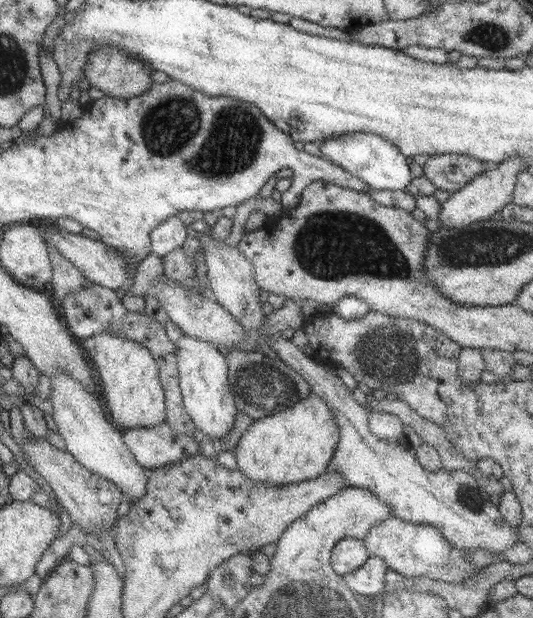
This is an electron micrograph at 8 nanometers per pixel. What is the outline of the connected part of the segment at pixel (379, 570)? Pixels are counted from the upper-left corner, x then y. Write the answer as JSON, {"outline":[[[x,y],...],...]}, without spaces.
{"outline":[[[370,556],[364,566],[344,575],[343,581],[356,595],[377,597],[386,589],[385,576],[388,569],[382,559]]]}

